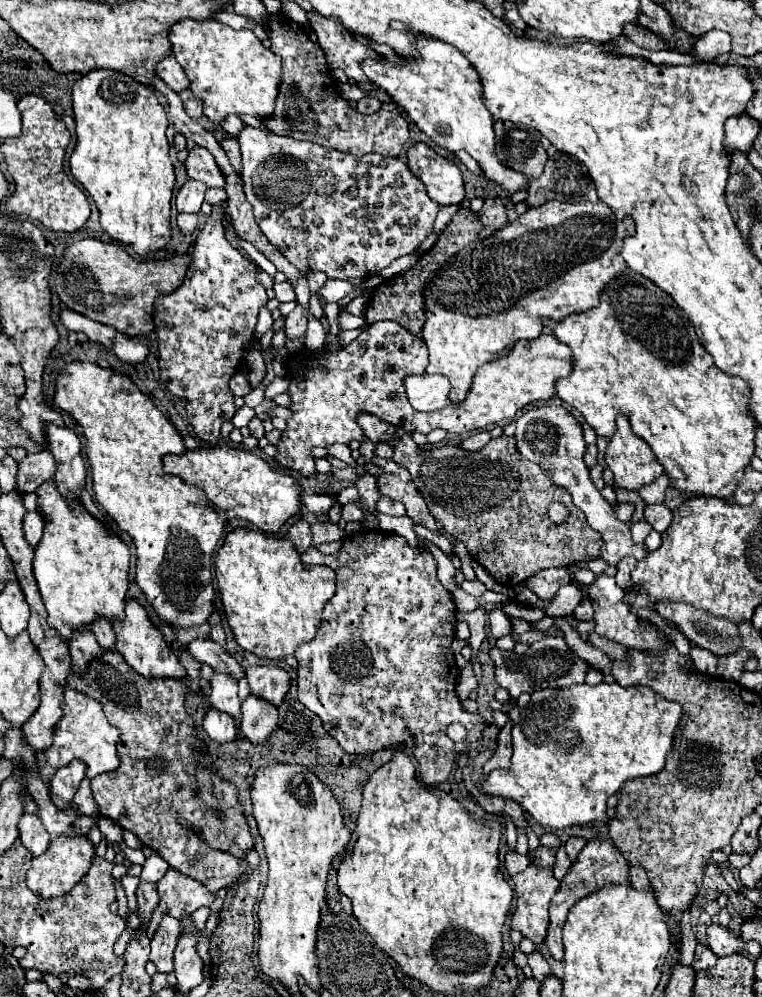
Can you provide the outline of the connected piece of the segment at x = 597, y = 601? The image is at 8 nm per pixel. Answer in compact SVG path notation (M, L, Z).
M598 575L594 579L594 583L588 587L588 595L592 599L592 605L594 605L594 631L610 641L616 641L616 643L622 643L626 647L634 647L634 649L648 649L648 651L656 651L656 653L662 653L662 649L666 649L668 645L668 637L658 631L656 627L644 627L640 623L640 619L632 613L630 605L622 603L622 597L624 597L624 591L618 589L614 577L606 577L606 575Z

